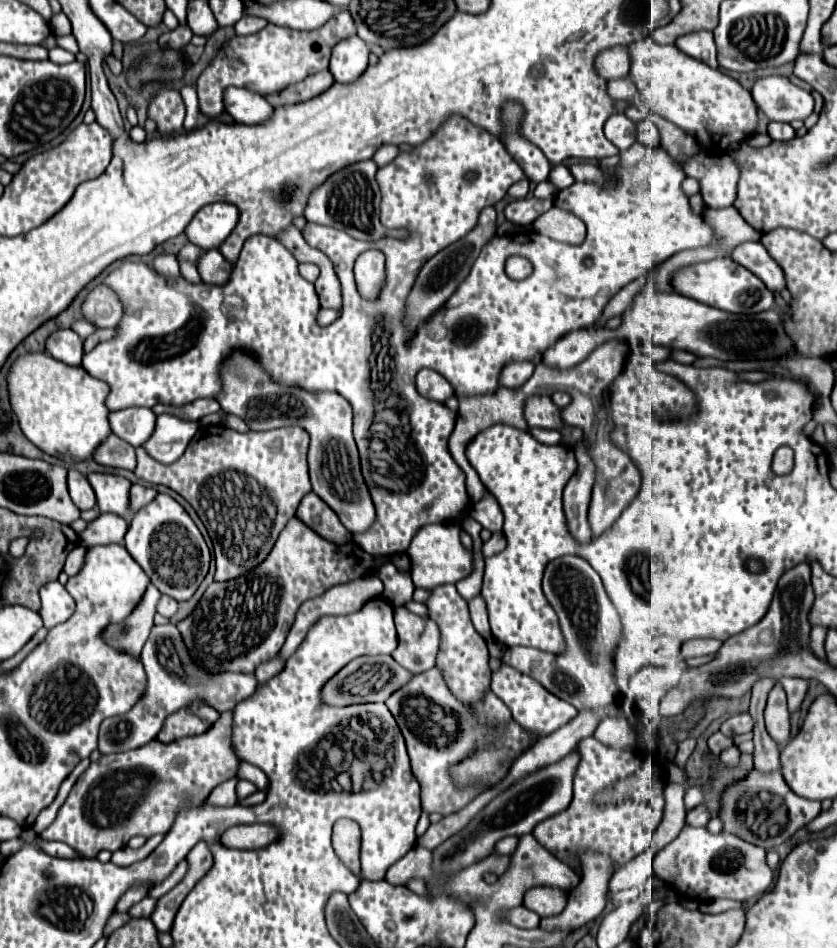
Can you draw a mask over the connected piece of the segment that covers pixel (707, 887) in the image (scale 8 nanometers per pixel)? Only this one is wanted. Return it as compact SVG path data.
M688 824L682 828L676 840L656 854L654 872L678 896L698 902L716 898L752 902L762 898L774 884L774 870L766 864L764 848L754 846L730 832L712 834L706 828L694 828Z

